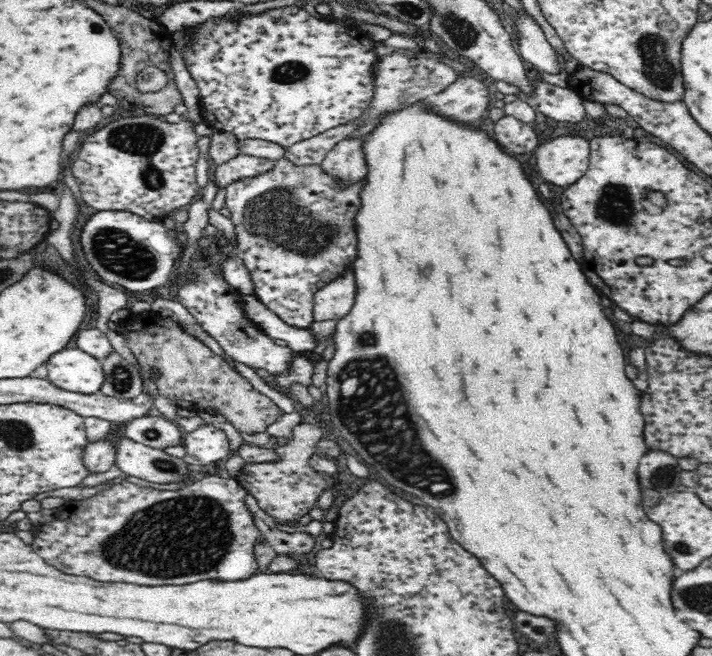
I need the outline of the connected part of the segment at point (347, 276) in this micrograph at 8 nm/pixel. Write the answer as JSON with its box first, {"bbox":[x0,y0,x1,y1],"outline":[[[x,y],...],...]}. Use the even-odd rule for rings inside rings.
{"bbox":[313,269,356,321],"outline":[[[353,269],[336,278],[313,296],[313,317],[315,321],[340,320],[354,306],[356,298],[356,280]]]}

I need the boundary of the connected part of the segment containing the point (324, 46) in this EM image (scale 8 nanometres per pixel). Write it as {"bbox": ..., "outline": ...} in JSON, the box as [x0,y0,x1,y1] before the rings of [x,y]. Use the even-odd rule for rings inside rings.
{"bbox":[181,5,378,149],"outline":[[[278,5],[273,7],[272,10],[262,12],[262,14],[240,12],[238,16],[235,16],[234,12],[230,12],[230,14],[224,14],[224,16],[216,16],[216,18],[208,20],[208,22],[204,22],[204,24],[192,27],[188,30],[188,35],[190,35],[190,38],[186,42],[186,47],[181,49],[181,53],[183,54],[184,63],[186,63],[186,69],[188,69],[188,73],[196,82],[201,96],[203,120],[206,125],[211,126],[215,131],[230,132],[239,140],[248,138],[266,140],[267,142],[280,144],[283,148],[288,149],[302,140],[309,140],[335,126],[357,119],[365,111],[370,99],[373,97],[375,66],[378,63],[378,58],[374,53],[375,41],[372,41],[360,29],[360,26],[355,24],[316,19],[316,17],[310,15],[298,5]]]}

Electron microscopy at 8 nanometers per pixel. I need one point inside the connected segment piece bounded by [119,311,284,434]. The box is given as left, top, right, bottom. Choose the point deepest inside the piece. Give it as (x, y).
(191, 374)

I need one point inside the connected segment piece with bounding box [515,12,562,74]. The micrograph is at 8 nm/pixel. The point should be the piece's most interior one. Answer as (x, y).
(533, 46)

